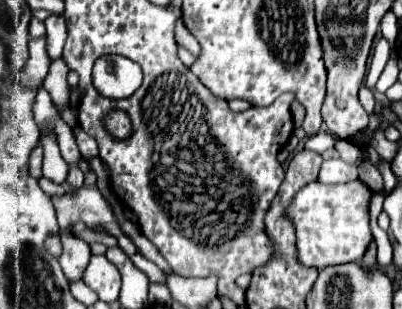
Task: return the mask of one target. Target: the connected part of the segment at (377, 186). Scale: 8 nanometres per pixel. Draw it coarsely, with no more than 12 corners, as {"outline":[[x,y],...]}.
{"outline":[[371,162],[359,164],[361,178],[373,192],[386,196],[383,178]]}

